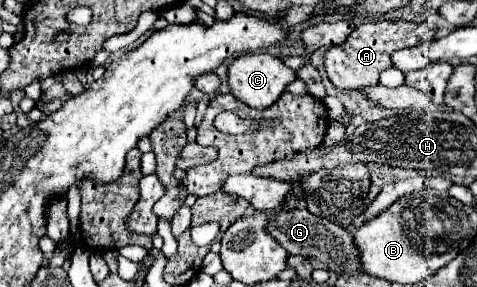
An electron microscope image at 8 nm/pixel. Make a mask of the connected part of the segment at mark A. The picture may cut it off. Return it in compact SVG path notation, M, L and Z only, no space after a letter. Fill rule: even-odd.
M376 21L358 25L344 43L332 45L324 55L326 75L337 88L360 90L366 85L378 85L378 77L384 69L392 67L390 55L398 49L420 45L422 41L430 43L436 37L436 25L428 23L410 23L410 21Z

